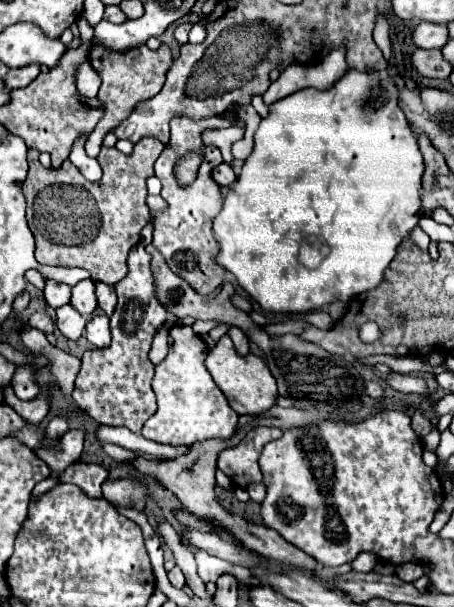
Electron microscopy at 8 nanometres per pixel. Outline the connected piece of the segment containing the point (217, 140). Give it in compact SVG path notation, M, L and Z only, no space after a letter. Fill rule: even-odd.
M232 126L222 130L206 130L202 134L202 140L206 146L217 146L222 153L224 162L231 163L234 160L231 155L231 146L242 139L243 135L244 129Z

